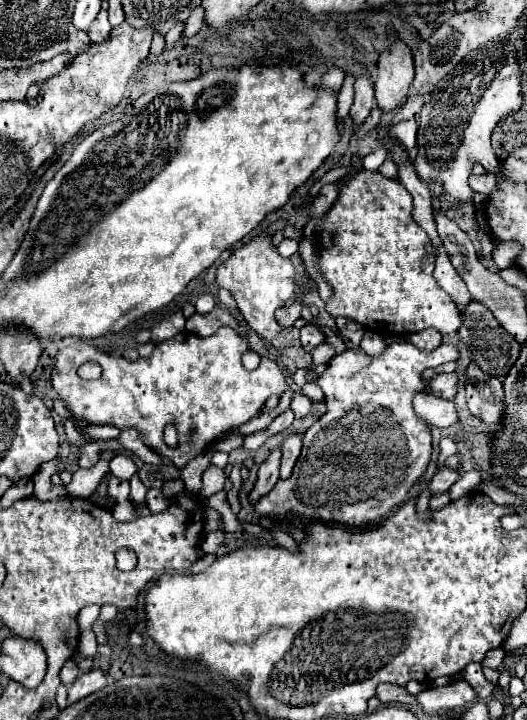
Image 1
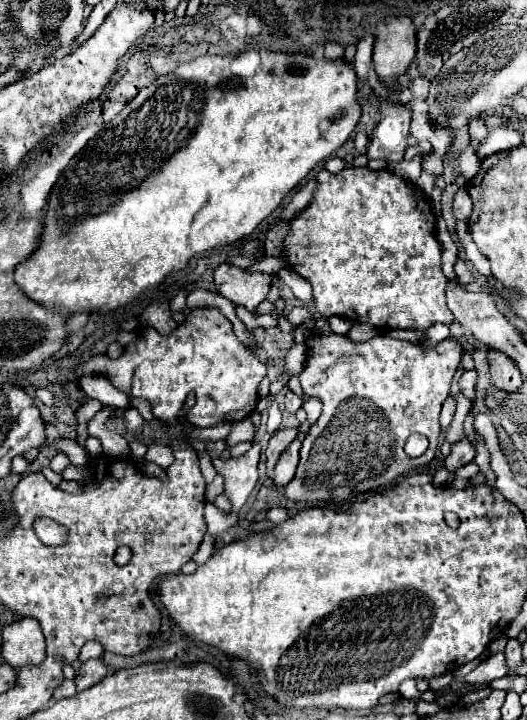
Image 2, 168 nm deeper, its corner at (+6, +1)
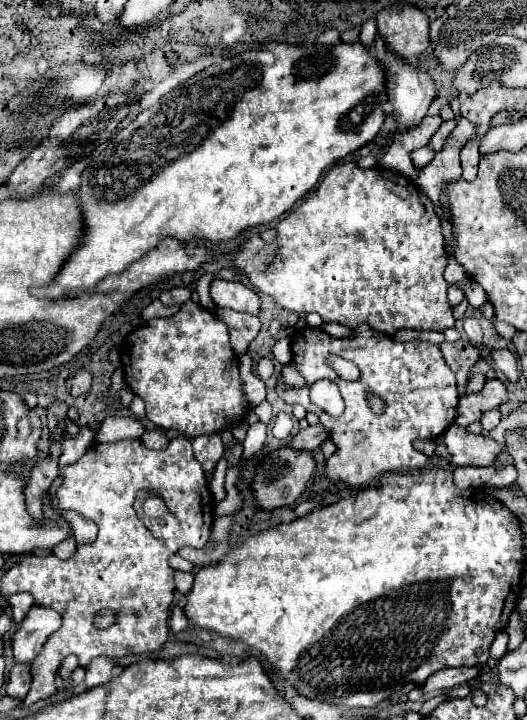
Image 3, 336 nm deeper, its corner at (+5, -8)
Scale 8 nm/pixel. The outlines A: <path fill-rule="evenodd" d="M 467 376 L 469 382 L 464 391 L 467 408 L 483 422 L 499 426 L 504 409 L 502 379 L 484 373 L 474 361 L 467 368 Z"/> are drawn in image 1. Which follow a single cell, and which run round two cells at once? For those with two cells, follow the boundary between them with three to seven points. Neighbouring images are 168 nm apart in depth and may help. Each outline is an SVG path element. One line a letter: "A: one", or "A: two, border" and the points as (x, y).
A: one

